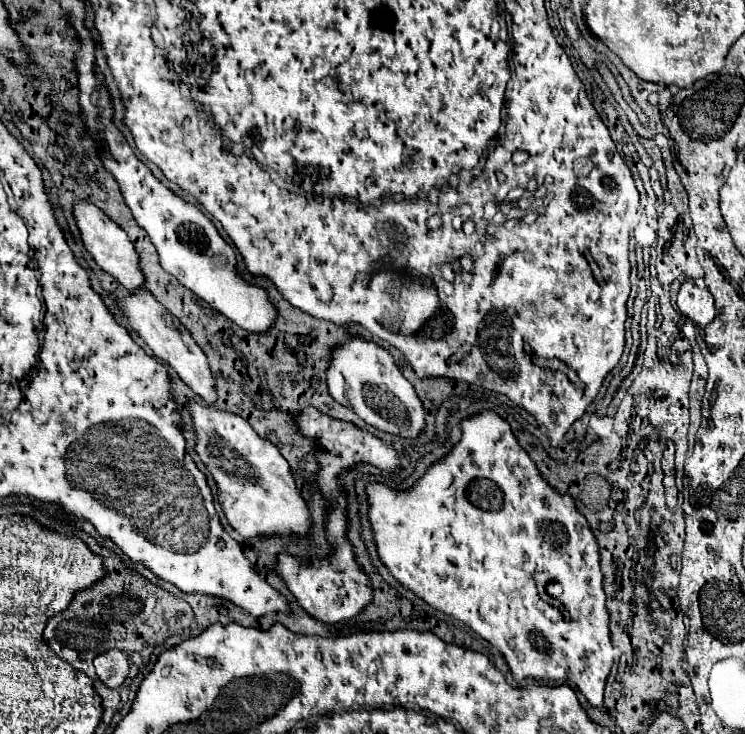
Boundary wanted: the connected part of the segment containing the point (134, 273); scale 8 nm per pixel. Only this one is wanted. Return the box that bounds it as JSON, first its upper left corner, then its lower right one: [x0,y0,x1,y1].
[72,199,144,289]

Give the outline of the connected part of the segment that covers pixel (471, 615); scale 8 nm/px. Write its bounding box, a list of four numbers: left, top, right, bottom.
[366,411,614,707]

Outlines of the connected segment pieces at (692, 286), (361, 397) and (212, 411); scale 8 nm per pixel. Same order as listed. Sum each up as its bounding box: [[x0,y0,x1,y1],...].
[[678,279,716,327],[326,335,424,437],[188,401,310,539]]

